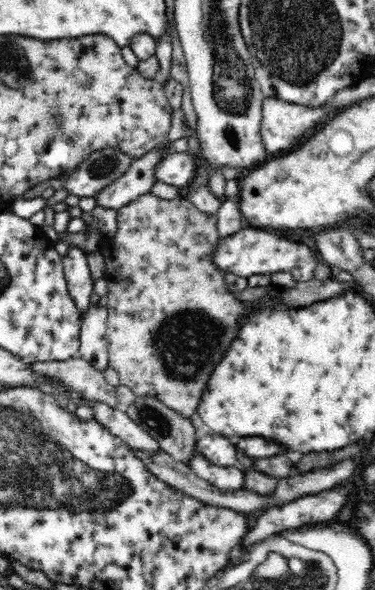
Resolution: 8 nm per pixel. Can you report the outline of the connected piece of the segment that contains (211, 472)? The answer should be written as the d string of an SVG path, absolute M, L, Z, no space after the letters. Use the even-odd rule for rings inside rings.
M197 450L190 460L190 468L203 480L211 483L215 488L225 492L243 490L246 474L244 469L238 466L217 466L211 464Z

